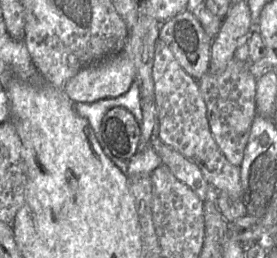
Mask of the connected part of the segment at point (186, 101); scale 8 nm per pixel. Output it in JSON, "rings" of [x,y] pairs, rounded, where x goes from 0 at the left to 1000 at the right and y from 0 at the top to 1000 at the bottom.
{"rings":[[[581,155],[560,178],[549,287],[574,453],[574,535],[704,632],[758,725],[874,771],[866,643],[838,640],[791,578],[755,492],[744,403],[711,310],[653,260],[614,186]]]}

